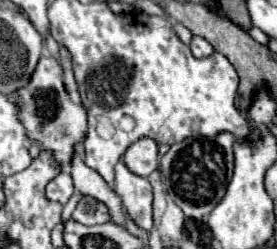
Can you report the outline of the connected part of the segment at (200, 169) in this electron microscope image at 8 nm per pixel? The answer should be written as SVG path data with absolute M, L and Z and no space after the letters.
M224 132L214 138L186 138L178 144L172 144L170 150L160 158L160 174L162 184L166 188L166 196L192 220L206 220L208 214L220 204L224 198L224 190L232 178L234 170L234 154L232 144L240 138Z

